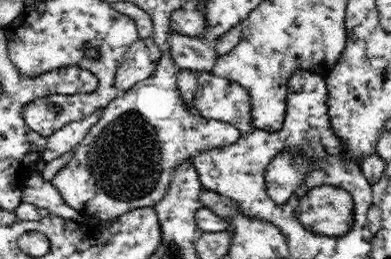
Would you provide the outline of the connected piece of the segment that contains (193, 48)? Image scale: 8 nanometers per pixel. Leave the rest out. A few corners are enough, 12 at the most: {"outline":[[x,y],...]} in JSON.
{"outline":[[173,31],[165,49],[180,71],[211,72],[208,41]]}

